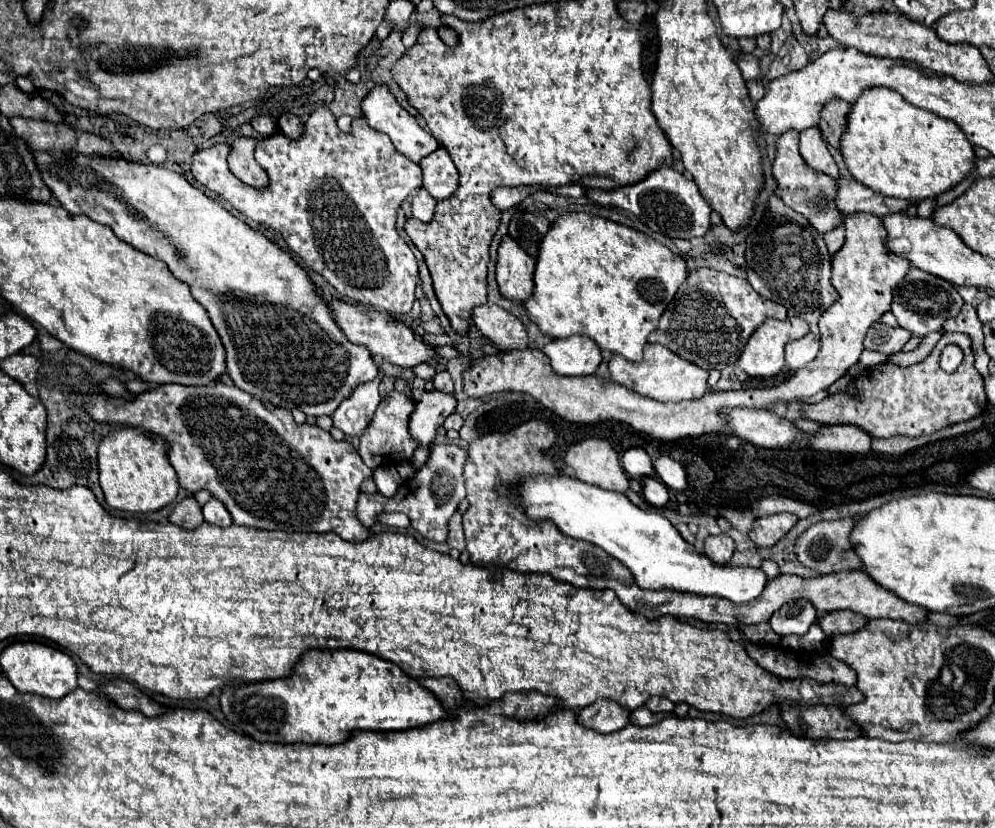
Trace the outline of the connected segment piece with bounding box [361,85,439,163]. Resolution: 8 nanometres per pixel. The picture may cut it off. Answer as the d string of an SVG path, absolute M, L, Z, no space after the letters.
M385 85L373 87L371 93L363 99L361 107L363 107L363 115L365 115L367 123L369 123L373 129L389 135L389 139L393 141L393 147L395 147L399 153L403 153L407 159L419 163L423 157L427 157L429 153L433 153L433 151L439 147L439 143L435 141L435 137L429 135L425 129L419 127L419 123L415 121L415 117L409 115L409 113L397 103L397 99L389 93L389 89L387 89Z

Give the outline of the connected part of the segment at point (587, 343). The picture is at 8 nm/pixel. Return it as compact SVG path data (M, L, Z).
M583 335L553 339L541 351L551 359L551 367L559 375L593 375L603 359L599 345Z

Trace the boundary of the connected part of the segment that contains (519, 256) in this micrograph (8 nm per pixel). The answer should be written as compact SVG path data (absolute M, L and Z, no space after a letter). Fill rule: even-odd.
M511 237L499 245L497 257L497 285L499 293L515 305L523 305L533 291L535 259L529 257Z

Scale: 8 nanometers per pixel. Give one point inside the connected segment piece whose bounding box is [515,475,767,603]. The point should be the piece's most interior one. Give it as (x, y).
(645, 542)

